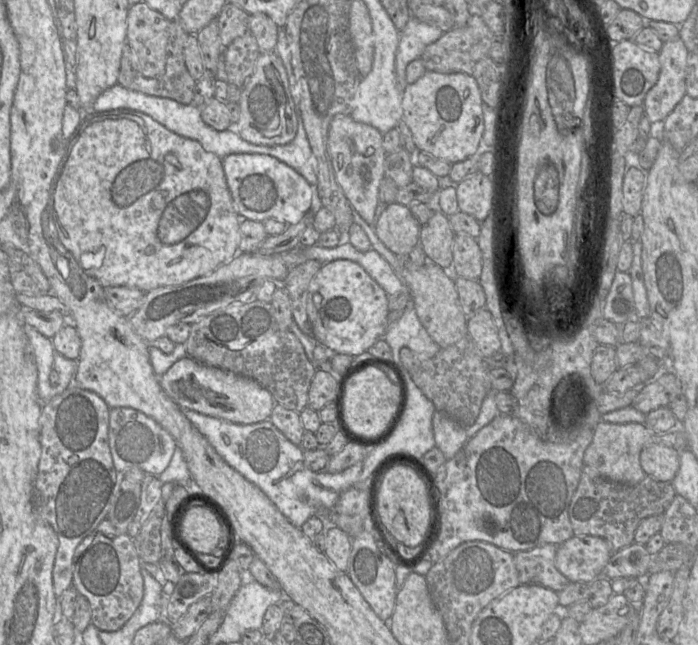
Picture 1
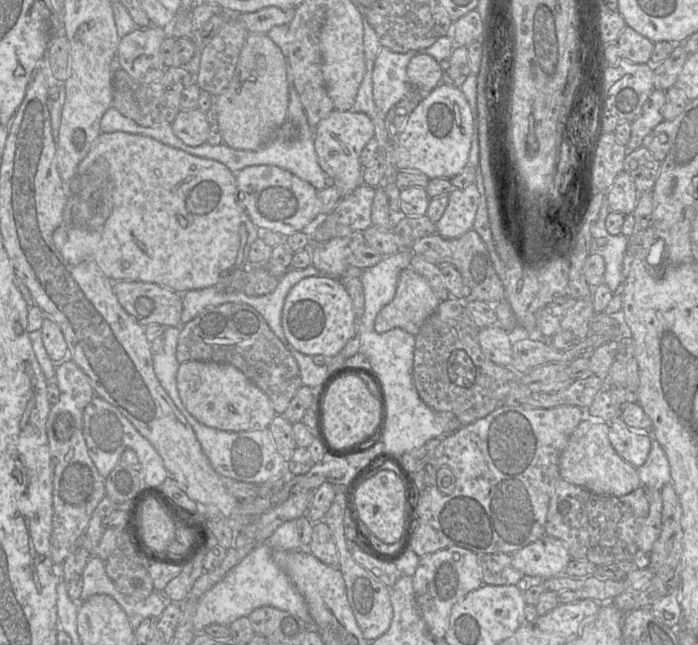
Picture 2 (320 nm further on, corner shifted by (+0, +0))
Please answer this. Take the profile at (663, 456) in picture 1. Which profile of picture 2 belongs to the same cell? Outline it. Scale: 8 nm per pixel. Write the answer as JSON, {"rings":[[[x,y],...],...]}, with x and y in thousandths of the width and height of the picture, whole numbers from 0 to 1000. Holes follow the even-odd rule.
{"rings":[[[888,645],[870,656],[874,659],[871,673],[874,687],[885,705],[910,726],[918,724],[926,716],[933,698],[933,673],[901,664]]]}

